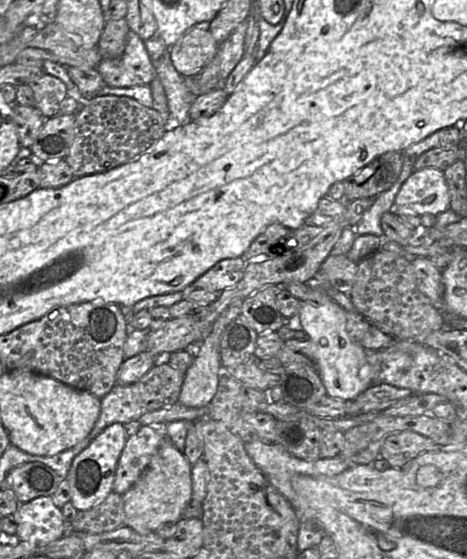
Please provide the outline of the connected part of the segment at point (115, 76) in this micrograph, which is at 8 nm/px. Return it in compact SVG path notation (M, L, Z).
M131 31L123 54L115 59L102 59L96 69L106 85L111 87L149 85L157 78L145 42Z

